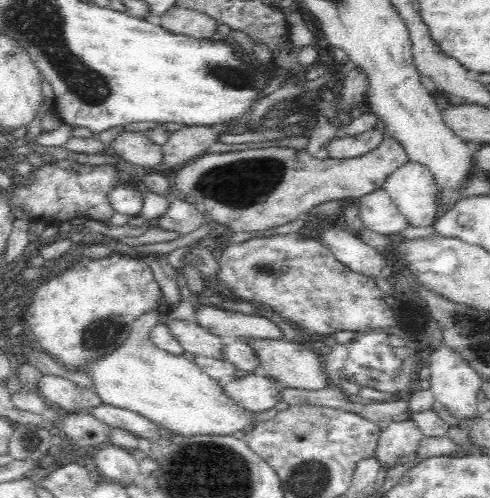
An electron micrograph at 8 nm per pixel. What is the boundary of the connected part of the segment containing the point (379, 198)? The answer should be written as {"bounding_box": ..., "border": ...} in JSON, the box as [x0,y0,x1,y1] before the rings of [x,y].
{"bounding_box":[358,188,408,235],"border":[[[380,188],[358,199],[358,215],[366,229],[386,235],[399,233],[408,226],[388,191]]]}

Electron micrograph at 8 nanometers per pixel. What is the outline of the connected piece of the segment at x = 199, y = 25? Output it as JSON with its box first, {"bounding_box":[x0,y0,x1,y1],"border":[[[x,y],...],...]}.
{"bounding_box":[161,7,219,39],"border":[[[172,7],[161,17],[161,27],[177,35],[210,39],[219,25],[211,16],[184,8]]]}

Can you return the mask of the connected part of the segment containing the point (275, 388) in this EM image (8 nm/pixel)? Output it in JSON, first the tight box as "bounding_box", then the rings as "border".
{"bounding_box":[222,374,280,414],"border":[[[249,374],[222,384],[229,400],[254,414],[268,411],[280,401],[279,385],[265,374]]]}

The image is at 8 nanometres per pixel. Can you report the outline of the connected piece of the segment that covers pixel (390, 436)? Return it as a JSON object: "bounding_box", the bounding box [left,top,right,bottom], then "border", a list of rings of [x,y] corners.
{"bounding_box":[373,420,423,468],"border":[[[414,420],[394,422],[381,431],[378,446],[373,455],[380,466],[390,468],[399,461],[407,461],[418,450],[423,434]]]}

